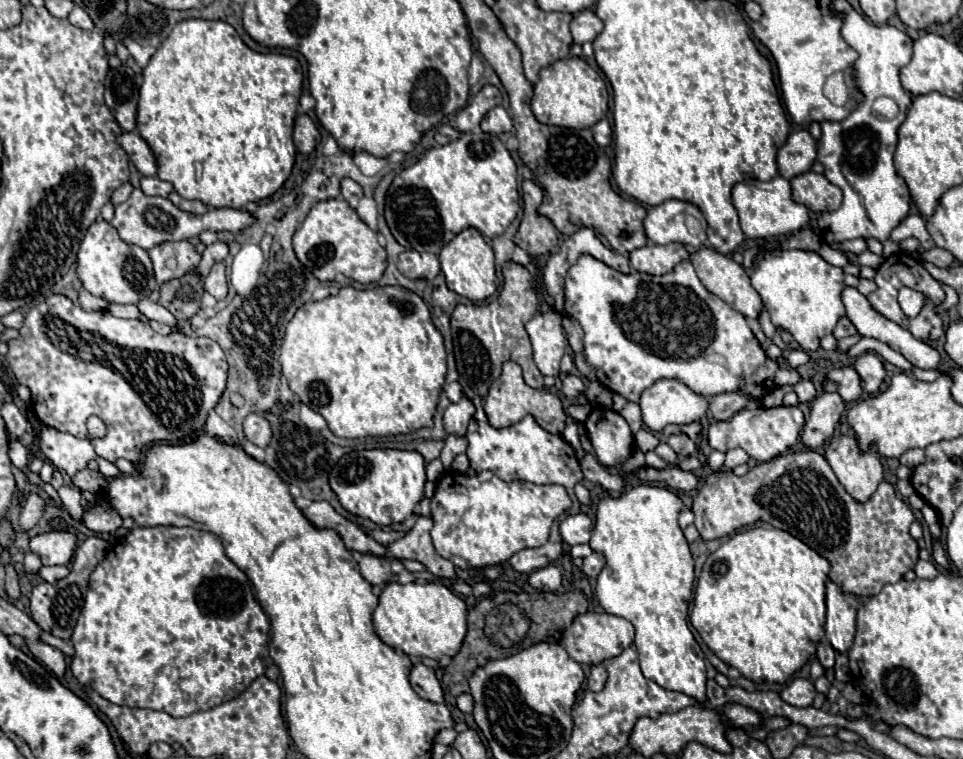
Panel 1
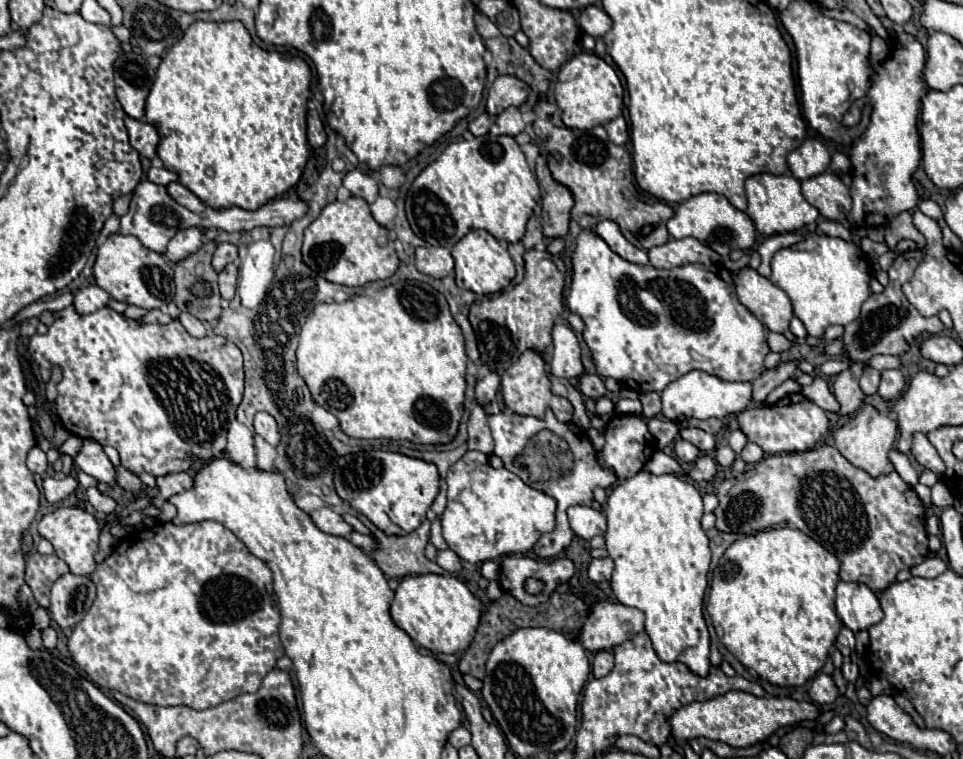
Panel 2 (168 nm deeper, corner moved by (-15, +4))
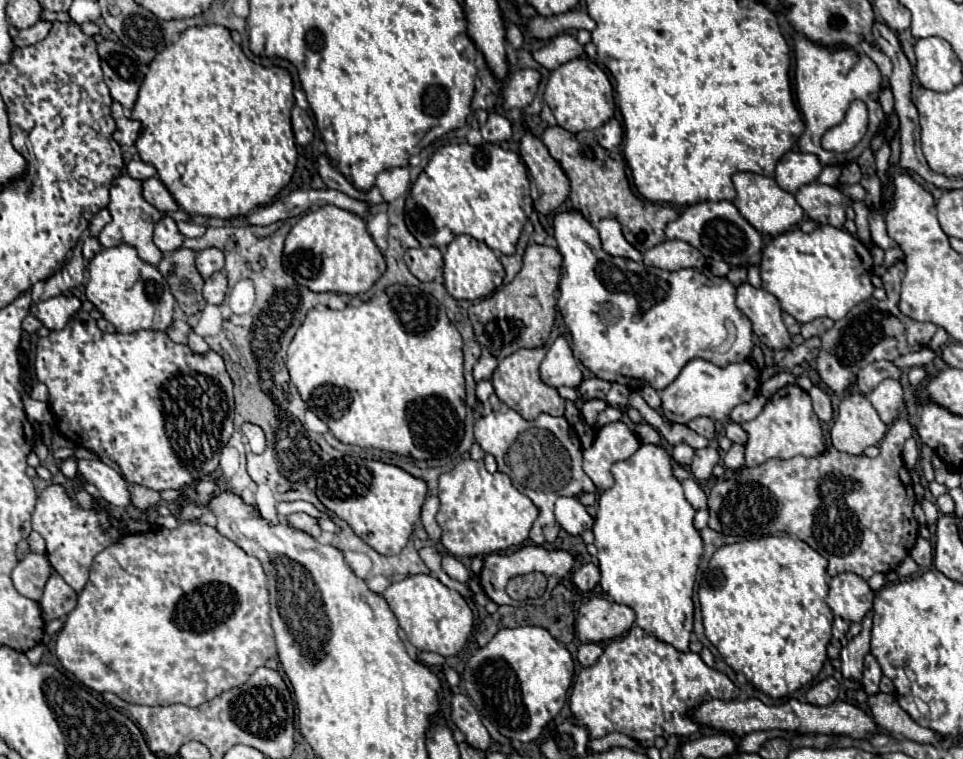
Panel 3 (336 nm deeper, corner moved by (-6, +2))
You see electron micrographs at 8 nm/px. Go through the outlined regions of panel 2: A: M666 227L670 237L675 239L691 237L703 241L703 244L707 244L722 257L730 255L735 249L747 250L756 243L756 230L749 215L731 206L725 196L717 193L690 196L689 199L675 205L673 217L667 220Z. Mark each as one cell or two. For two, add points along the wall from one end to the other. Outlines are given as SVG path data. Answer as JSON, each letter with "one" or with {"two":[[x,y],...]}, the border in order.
{"A":"one"}

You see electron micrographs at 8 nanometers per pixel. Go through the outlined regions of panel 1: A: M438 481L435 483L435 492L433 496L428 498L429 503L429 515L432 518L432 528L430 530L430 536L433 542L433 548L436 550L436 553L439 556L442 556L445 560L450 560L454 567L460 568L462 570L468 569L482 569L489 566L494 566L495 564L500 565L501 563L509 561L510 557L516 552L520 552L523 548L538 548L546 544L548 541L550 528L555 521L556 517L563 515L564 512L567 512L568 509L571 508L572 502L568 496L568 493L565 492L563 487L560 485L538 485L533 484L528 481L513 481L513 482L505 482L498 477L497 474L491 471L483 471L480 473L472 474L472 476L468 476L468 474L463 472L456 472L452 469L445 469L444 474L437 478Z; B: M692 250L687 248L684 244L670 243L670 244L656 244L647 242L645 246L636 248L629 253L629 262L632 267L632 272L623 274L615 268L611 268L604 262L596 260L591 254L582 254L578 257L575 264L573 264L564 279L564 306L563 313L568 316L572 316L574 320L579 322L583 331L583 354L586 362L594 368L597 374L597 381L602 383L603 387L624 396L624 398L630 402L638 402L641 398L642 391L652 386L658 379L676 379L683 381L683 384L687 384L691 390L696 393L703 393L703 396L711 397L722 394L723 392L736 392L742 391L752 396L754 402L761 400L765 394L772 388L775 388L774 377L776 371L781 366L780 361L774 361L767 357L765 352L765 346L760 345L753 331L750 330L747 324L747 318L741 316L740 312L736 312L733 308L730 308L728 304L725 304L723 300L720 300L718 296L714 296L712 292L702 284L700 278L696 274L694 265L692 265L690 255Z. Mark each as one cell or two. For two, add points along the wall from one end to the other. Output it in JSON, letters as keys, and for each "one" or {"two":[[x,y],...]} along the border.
{"A":"one","B":{"two":[[688,261],[679,261],[669,271],[660,275],[632,270]]}}

